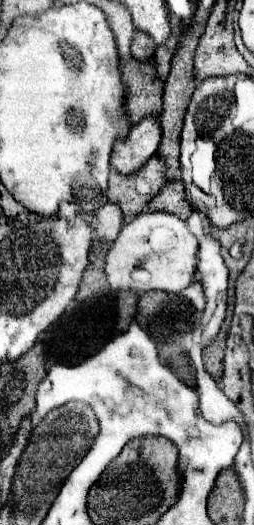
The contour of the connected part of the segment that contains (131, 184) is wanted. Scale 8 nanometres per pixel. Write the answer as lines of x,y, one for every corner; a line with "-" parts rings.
111,170
111,174
109,174
107,198
109,198
109,202
113,202
121,208
125,218
139,216
143,212
143,208
147,206
147,202
151,200
151,198
139,198
139,192
135,188
135,176
123,178
115,170

